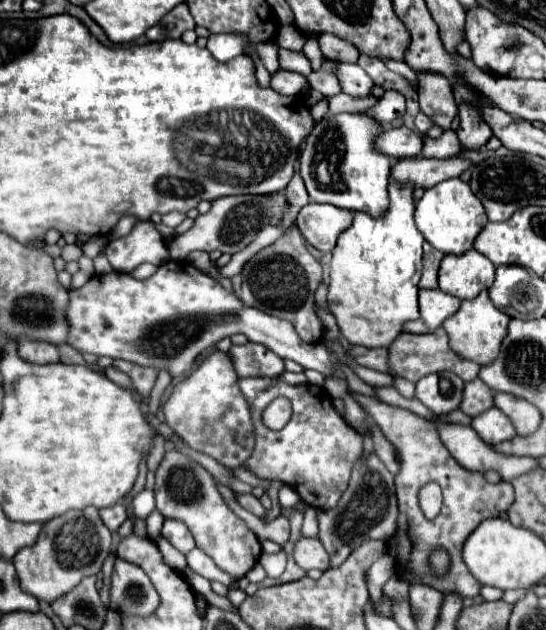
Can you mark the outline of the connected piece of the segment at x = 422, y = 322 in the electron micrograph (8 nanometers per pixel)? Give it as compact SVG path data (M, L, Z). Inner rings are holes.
M420 290L420 318L412 322L404 322L402 332L412 334L428 334L442 326L446 318L456 314L460 308L460 300L442 292L442 290Z

